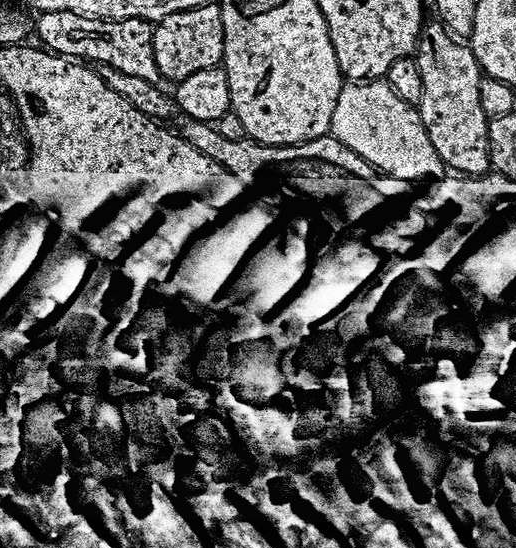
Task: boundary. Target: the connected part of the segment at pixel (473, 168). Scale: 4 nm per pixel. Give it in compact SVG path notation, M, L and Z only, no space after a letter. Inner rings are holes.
M431 20L423 27L423 33L419 36L417 53L414 55L417 64L421 68L421 81L425 83L425 93L417 107L419 119L423 121L425 132L442 160L444 167L460 170L460 175L474 176L486 174L491 170L491 157L487 147L487 124L489 117L482 110L481 82L484 75L479 68L479 61L470 45L464 44L460 39L451 37L448 30L437 20Z

